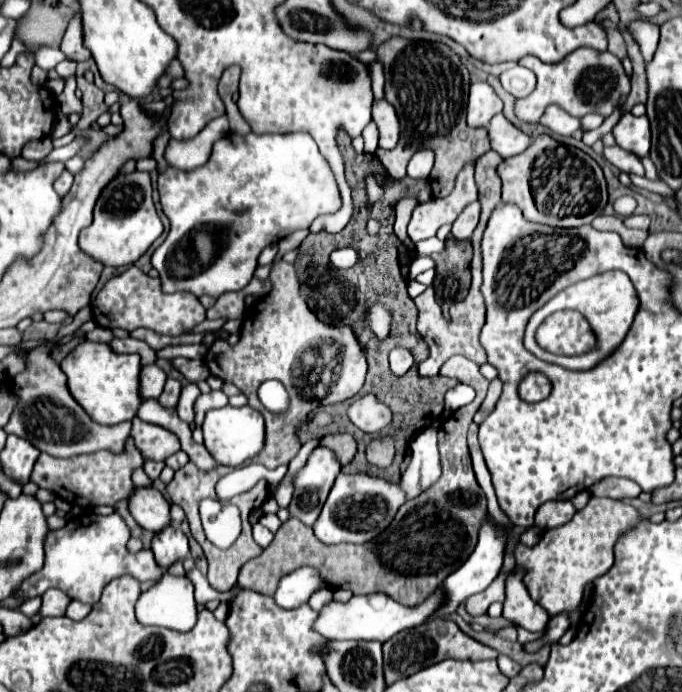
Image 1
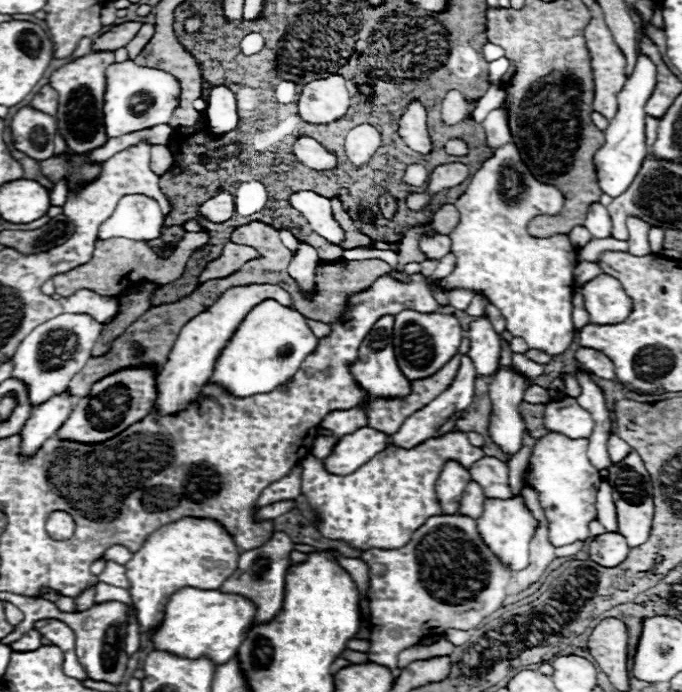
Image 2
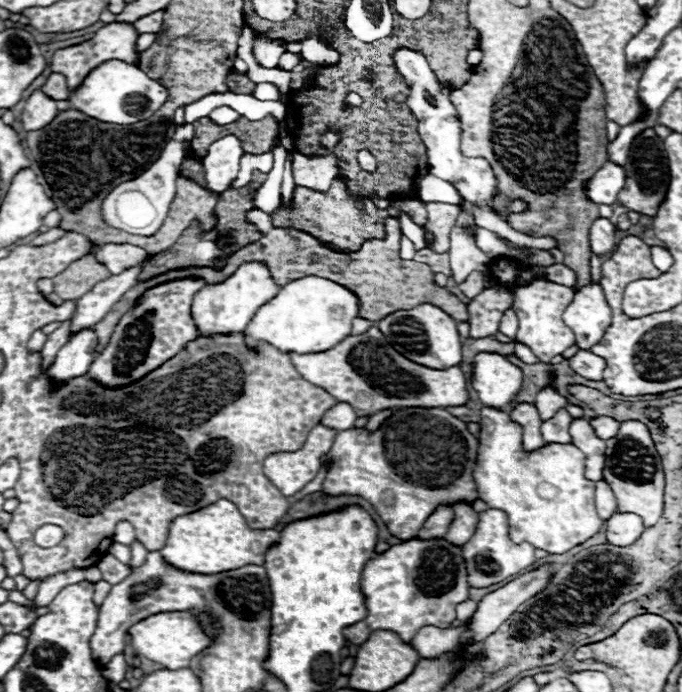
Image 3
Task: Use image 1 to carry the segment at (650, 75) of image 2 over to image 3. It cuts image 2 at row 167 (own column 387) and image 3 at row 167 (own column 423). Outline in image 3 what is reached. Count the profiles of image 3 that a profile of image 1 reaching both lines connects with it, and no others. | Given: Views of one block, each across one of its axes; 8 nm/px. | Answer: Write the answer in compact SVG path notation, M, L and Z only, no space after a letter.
M608 162L588 182L588 196L596 204L614 204L624 184L626 184L626 170L620 164Z

